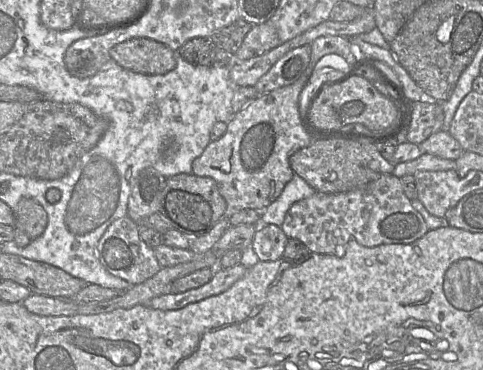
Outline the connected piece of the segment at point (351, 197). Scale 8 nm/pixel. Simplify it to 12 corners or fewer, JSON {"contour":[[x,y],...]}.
{"contour":[[383,175],[294,203],[282,231],[311,253],[408,244],[429,230]]}

